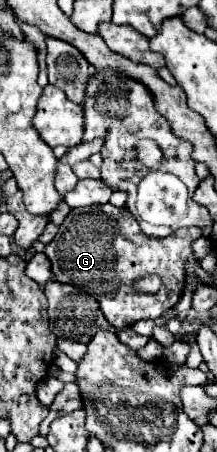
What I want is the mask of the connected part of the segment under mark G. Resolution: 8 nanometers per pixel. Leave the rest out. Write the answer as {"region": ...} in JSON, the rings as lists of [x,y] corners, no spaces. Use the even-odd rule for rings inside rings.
{"region":[[[107,202],[107,204],[95,204],[95,206],[87,206],[87,208],[73,208],[67,214],[67,218],[63,220],[63,224],[59,226],[57,236],[45,246],[45,254],[53,264],[53,280],[83,288],[87,294],[97,298],[109,324],[113,324],[115,328],[129,328],[137,320],[159,318],[161,314],[165,314],[179,302],[179,298],[183,294],[183,286],[185,286],[185,264],[187,264],[189,256],[193,254],[191,244],[199,236],[201,236],[201,228],[181,228],[167,238],[151,238],[141,232],[135,216],[127,208],[117,208]],[[151,272],[161,276],[161,280],[163,280],[161,292],[157,292],[153,296],[135,294],[133,286],[131,286],[133,278],[151,274]]]}

